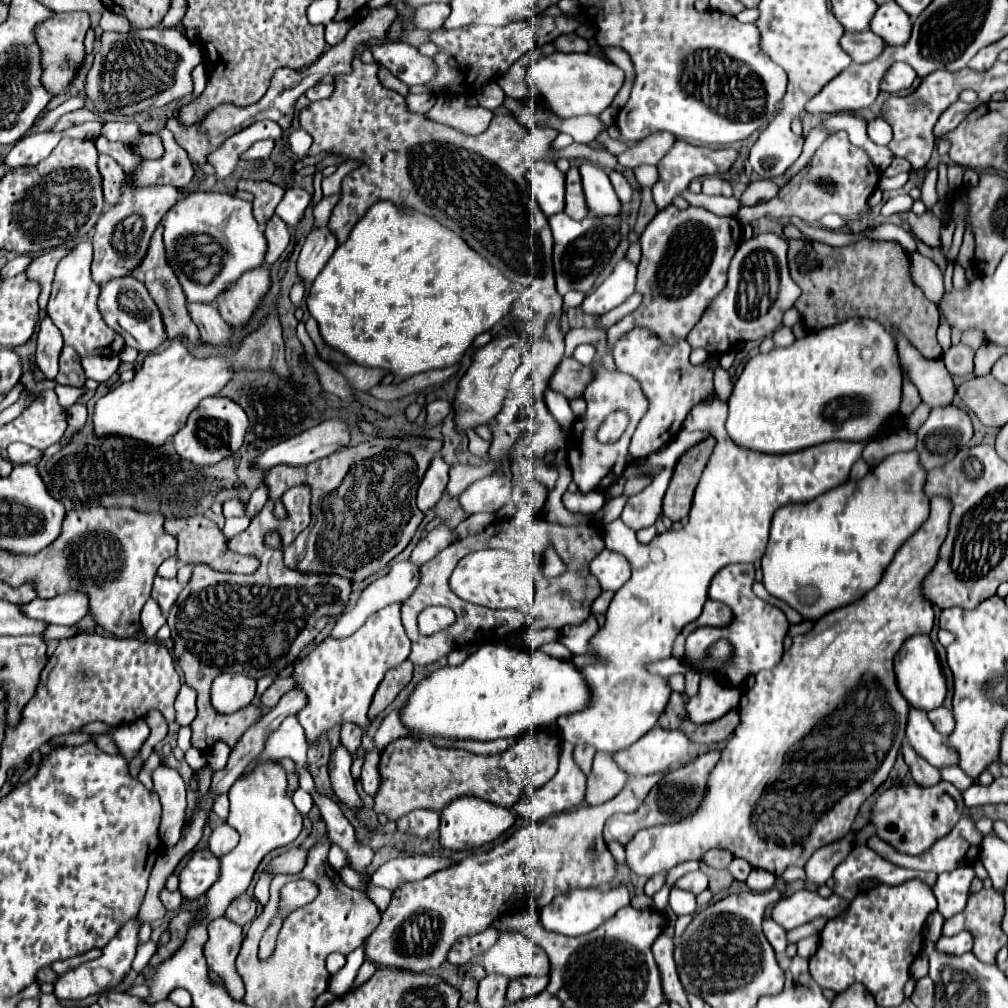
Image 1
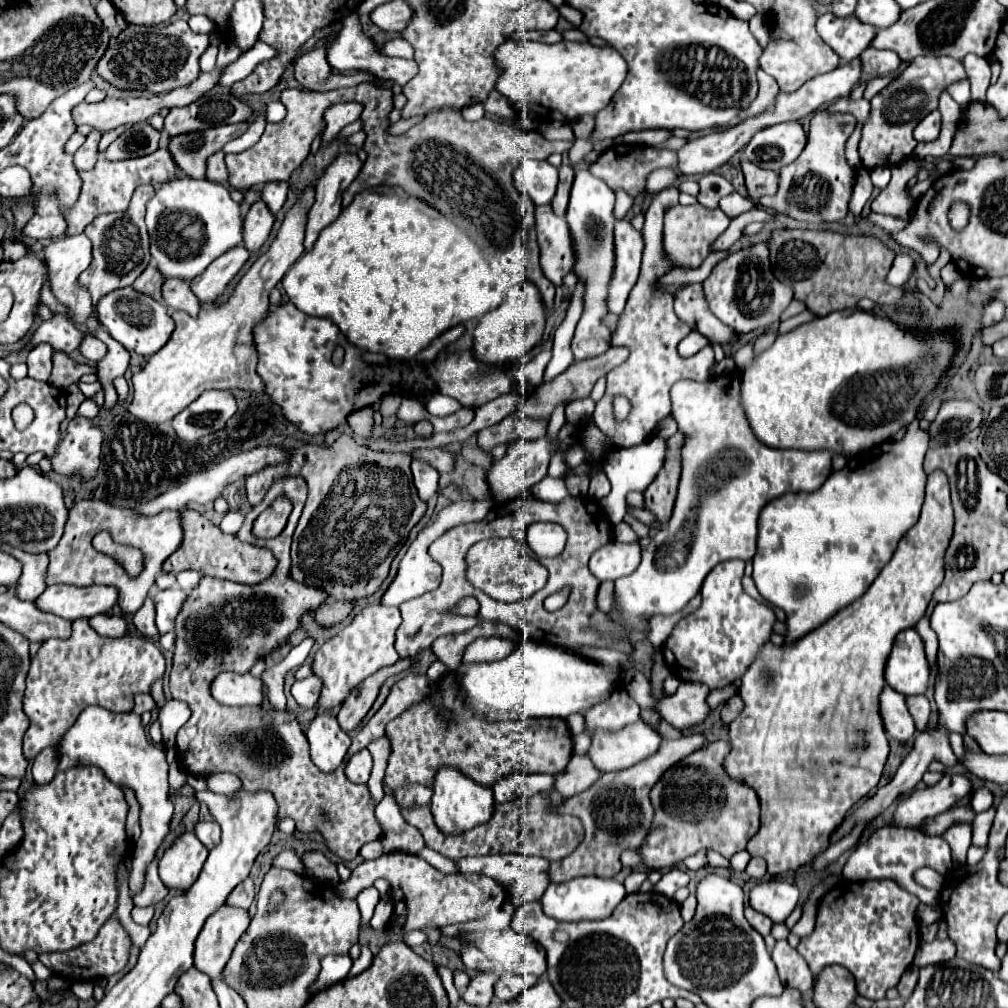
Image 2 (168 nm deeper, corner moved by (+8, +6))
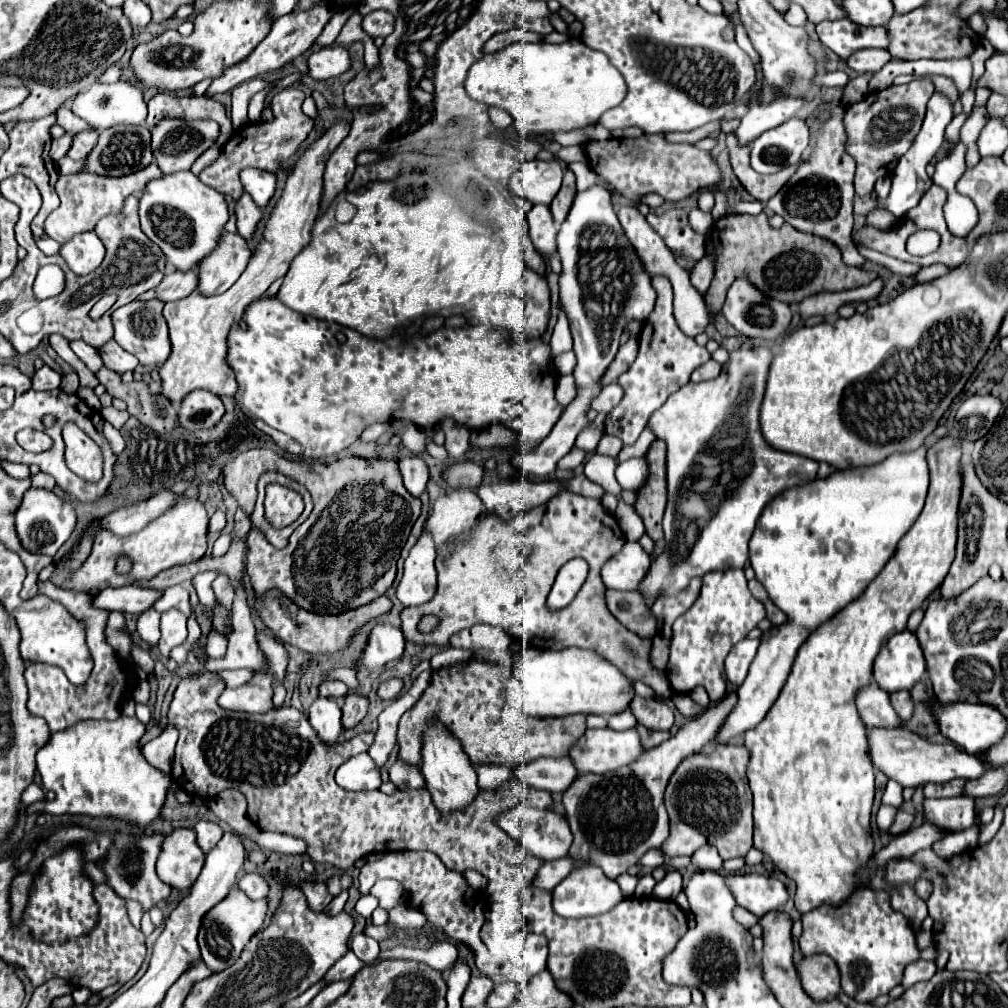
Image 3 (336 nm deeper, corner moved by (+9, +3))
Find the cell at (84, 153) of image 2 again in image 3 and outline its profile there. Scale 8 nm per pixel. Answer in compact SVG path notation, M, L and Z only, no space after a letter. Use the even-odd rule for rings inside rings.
M82 130L82 132L78 132L74 136L74 140L72 140L72 146L70 146L70 150L68 150L66 156L72 158L72 160L86 158L86 152L90 152L90 148L94 148L96 140L98 140L98 132L94 132L94 130Z

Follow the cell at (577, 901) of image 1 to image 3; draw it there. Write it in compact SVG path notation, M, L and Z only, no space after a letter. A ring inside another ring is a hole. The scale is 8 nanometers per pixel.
M582 866L570 872L554 890L552 890L552 908L562 918L584 918L584 916L598 916L614 908L614 904L622 902L624 896L620 892L620 886L606 878L606 874L598 866Z

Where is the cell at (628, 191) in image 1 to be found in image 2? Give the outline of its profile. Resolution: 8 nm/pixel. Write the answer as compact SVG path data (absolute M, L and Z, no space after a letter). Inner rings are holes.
M615 145L603 151L597 163L591 165L591 173L601 177L611 189L623 189L631 197L637 197L645 189L645 175L657 167L675 169L673 151L657 151L647 147Z

